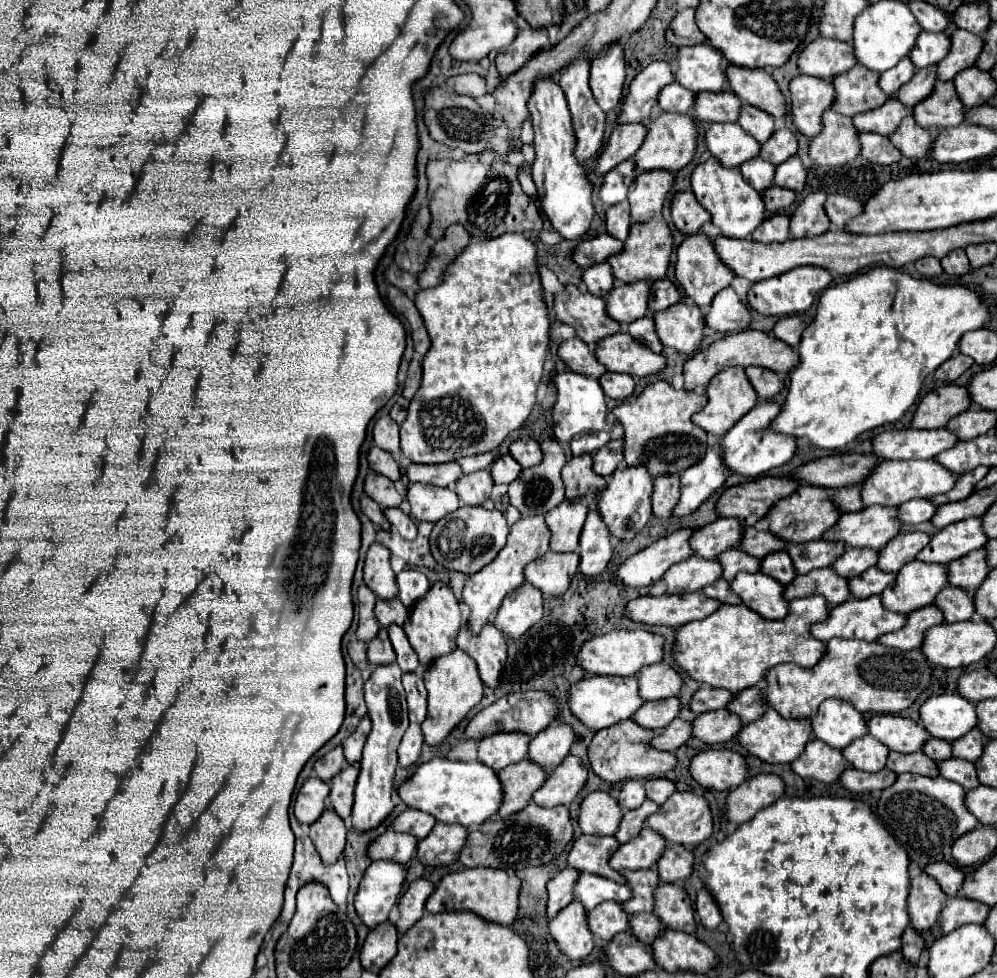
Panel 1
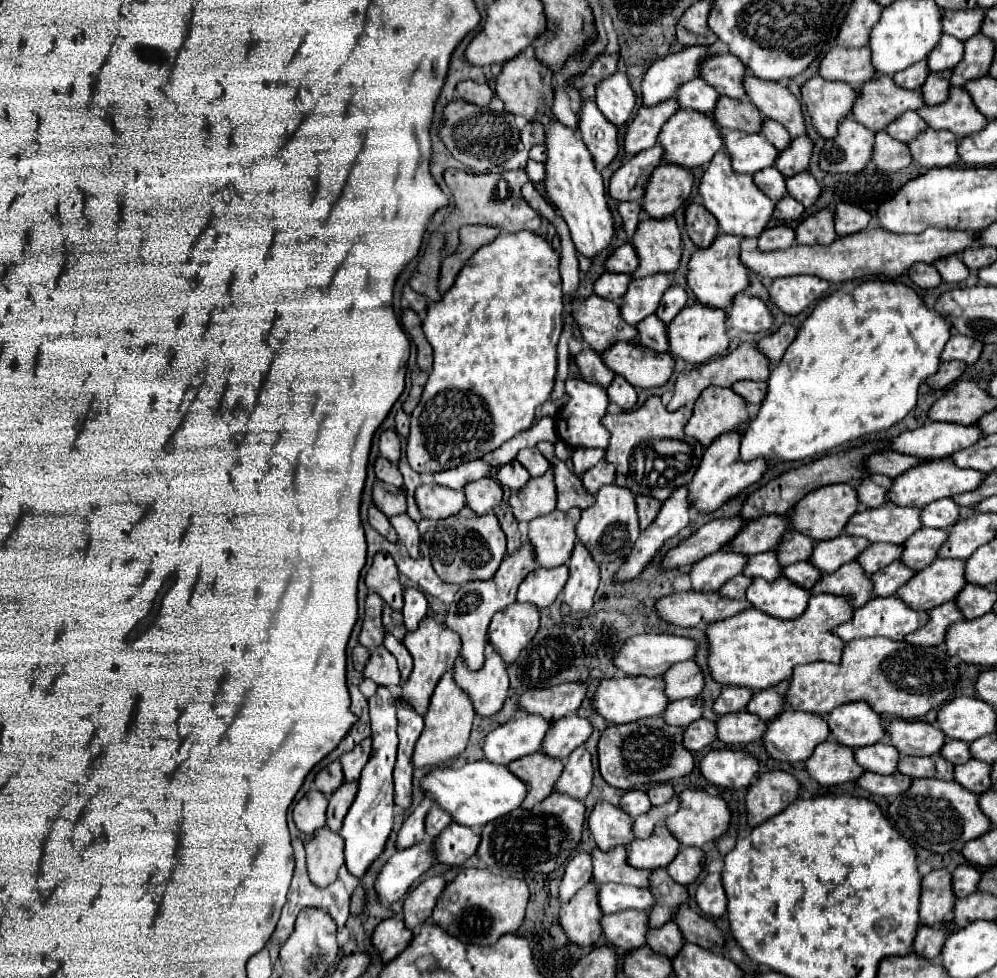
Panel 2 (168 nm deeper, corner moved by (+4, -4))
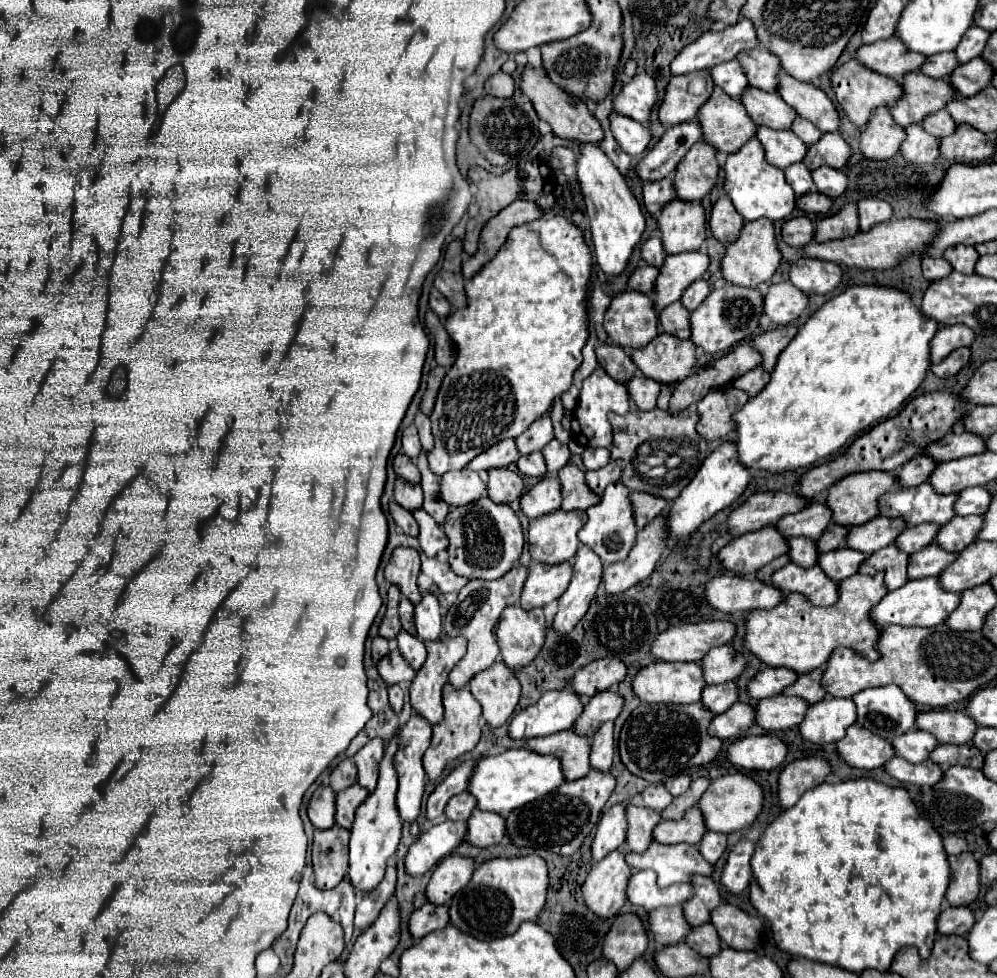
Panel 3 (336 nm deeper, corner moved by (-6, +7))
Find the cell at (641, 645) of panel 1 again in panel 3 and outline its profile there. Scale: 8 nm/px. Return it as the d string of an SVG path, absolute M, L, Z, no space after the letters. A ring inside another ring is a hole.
M727 620L677 624L661 632L651 652L665 662L699 662L713 646L723 646L733 640L737 626Z

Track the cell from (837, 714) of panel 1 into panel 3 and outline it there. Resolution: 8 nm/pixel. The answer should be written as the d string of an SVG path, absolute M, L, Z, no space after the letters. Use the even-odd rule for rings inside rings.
M895 684L861 690L853 700L857 704L857 724L887 740L915 728L917 708Z

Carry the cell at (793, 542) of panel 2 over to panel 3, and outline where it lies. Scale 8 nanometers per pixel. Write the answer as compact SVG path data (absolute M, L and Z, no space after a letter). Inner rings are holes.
M831 524L825 534L817 540L817 548L819 552L831 552L837 548L847 546L847 536L849 536L849 526L841 526L841 524Z

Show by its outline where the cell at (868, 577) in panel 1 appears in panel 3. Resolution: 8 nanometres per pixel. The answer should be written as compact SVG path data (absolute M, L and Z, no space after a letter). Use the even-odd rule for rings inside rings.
M935 542L919 552L915 552L909 558L909 576L915 578L927 578L927 576L939 576L949 564L953 564L957 554L945 552Z

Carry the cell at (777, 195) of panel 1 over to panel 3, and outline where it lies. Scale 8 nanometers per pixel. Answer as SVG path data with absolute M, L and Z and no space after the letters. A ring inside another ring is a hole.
M809 192L809 194L805 194L805 196L797 202L797 206L799 206L801 210L813 212L813 214L827 214L829 208L831 208L831 204L833 204L833 200L827 198L827 196L823 196L821 192Z

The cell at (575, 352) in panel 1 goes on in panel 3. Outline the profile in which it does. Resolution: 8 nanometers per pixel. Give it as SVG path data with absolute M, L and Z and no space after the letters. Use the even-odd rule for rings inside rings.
M603 344L601 348L597 348L597 360L599 360L599 366L615 382L621 382L621 384L627 384L637 372L635 362L631 360L631 356L621 346L613 348L609 344Z

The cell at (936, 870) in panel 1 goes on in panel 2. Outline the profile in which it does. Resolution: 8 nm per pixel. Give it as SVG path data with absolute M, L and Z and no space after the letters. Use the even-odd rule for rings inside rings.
M959 865L951 875L953 875L953 895L957 899L977 891L977 881L981 879L981 873L975 867Z

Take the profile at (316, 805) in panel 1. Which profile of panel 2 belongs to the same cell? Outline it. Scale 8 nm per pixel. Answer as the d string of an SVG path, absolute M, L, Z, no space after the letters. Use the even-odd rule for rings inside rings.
M311 789L293 807L293 821L299 831L311 835L315 829L325 825L325 811L327 811L327 797L321 791Z

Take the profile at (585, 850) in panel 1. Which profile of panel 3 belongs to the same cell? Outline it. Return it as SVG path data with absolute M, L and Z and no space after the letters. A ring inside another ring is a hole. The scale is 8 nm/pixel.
M659 842L651 844L647 852L637 854L629 852L627 862L635 870L655 870L659 876L659 884L663 888L679 882L691 882L693 874L711 876L715 872L713 864L703 860L699 848L695 844L669 844L663 846Z

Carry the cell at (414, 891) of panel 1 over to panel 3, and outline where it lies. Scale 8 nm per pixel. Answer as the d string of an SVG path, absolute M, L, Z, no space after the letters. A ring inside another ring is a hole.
M451 854L447 856L433 872L429 886L427 886L427 898L433 904L447 904L459 888L467 886L467 880L471 880L471 872L475 870L473 858Z

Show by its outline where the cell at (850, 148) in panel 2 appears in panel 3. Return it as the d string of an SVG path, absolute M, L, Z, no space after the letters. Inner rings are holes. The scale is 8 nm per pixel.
M877 108L861 134L861 152L869 160L887 160L899 154L905 128L895 124L889 108Z

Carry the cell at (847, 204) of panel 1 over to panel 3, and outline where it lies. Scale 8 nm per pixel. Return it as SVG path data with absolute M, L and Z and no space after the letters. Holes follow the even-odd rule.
M863 198L863 200L859 200L857 206L859 206L859 220L861 220L863 232L871 230L875 224L891 220L891 216L893 216L891 206L879 198Z

